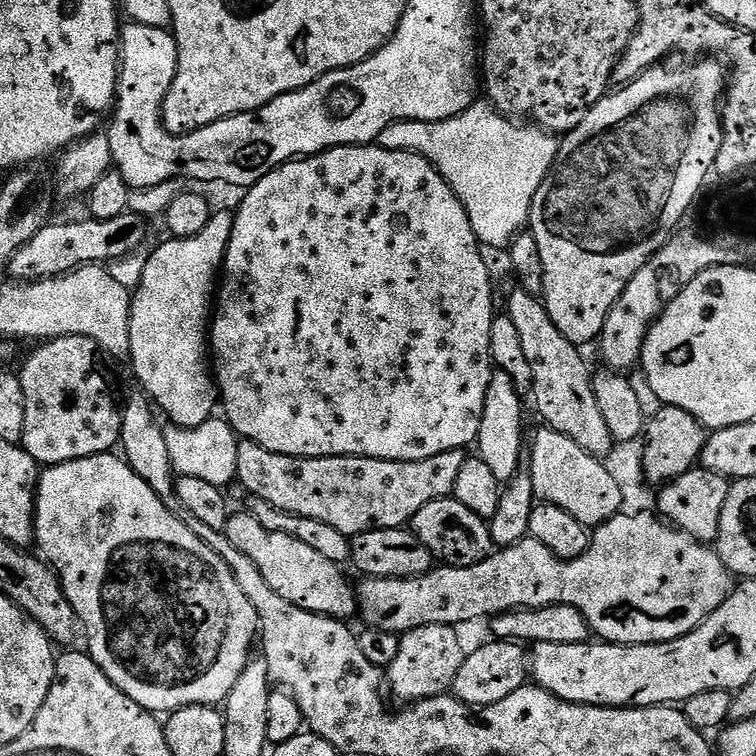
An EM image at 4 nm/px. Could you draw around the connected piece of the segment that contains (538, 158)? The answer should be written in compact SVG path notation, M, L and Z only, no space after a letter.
M477 102L470 105L462 114L452 116L449 120L438 122L403 120L386 126L386 130L382 130L378 144L386 150L413 152L429 160L462 202L466 210L466 218L470 218L470 226L481 245L485 249L504 250L512 243L515 236L525 231L528 215L532 212L534 194L538 194L538 186L542 186L546 174L556 161L558 140L553 133L546 132L539 126L533 126L528 122L517 122L515 119L503 116L492 107L491 103Z

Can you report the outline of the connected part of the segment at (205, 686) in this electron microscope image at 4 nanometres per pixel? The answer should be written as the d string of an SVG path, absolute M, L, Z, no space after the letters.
M116 454L91 456L81 460L71 460L65 464L53 464L45 467L39 473L36 485L36 535L35 543L40 543L39 555L56 569L66 598L70 598L70 606L74 606L77 621L82 625L82 632L88 635L87 651L92 660L138 706L153 714L171 714L178 708L194 706L195 704L223 705L224 699L234 690L234 682L238 682L238 674L242 674L253 655L252 643L258 640L258 617L256 607L242 594L242 586L234 582L234 574L198 534L191 532L186 525L160 501L160 496L150 490L138 474L128 464L128 461Z

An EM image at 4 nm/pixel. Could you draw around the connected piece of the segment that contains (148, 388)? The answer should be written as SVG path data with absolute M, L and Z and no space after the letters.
M213 211L210 222L190 238L168 238L165 244L147 253L148 261L142 270L140 284L131 293L130 310L130 365L136 380L141 384L149 401L161 413L169 416L177 428L202 426L213 419L218 408L218 389L210 371L210 313L214 308L214 293L218 277L224 266L224 255L234 230L234 215L231 211Z

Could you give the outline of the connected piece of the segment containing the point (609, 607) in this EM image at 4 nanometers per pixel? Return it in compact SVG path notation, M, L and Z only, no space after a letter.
M628 512L610 518L605 524L599 525L591 533L588 549L578 558L573 560L563 560L554 555L550 550L546 550L546 546L542 546L542 542L531 538L519 540L518 543L512 544L508 548L502 548L493 551L482 562L478 562L474 566L466 566L465 568L454 568L451 566L436 566L431 572L425 576L415 576L414 578L406 578L399 580L398 578L364 578L358 584L358 616L364 619L363 622L369 628L377 628L378 630L386 630L403 634L414 630L418 626L434 626L435 624L451 624L453 626L461 626L460 624L468 624L471 620L484 620L502 614L503 612L512 612L515 608L541 608L542 606L550 606L551 604L565 604L566 606L574 606L574 610L578 610L586 618L589 629L593 633L596 632L601 641L610 644L661 644L662 642L670 642L674 638L682 638L686 634L690 634L690 630L694 630L701 624L714 610L718 610L718 606L722 606L722 602L726 602L729 592L734 587L734 577L728 571L727 566L722 562L722 558L716 553L715 547L709 546L703 540L695 540L690 534L686 534L682 530L673 528L667 520L659 515L651 516L648 512Z

